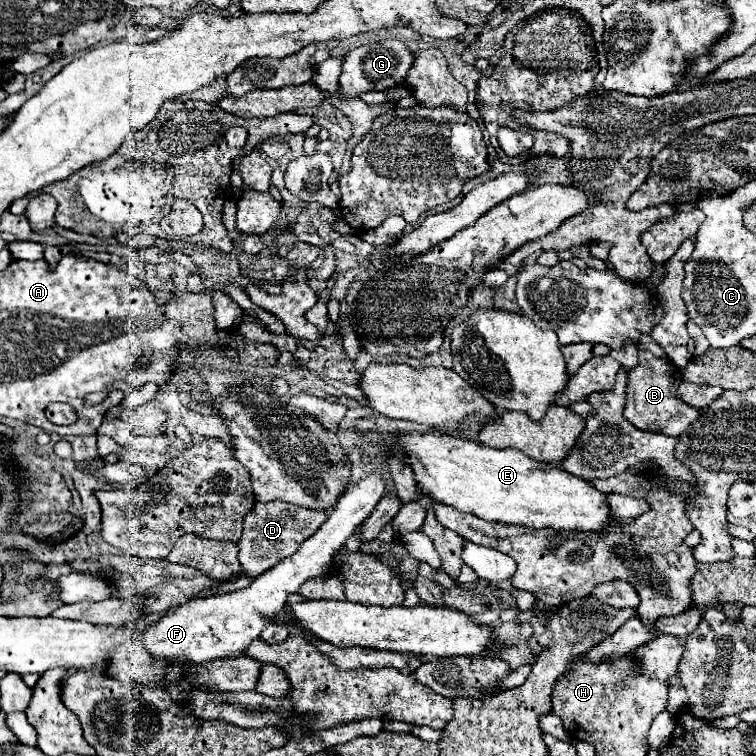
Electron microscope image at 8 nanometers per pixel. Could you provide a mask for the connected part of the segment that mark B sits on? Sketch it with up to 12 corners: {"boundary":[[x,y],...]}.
{"boundary":[[639,350],[623,416],[681,436],[703,410],[677,398],[681,370]]}

